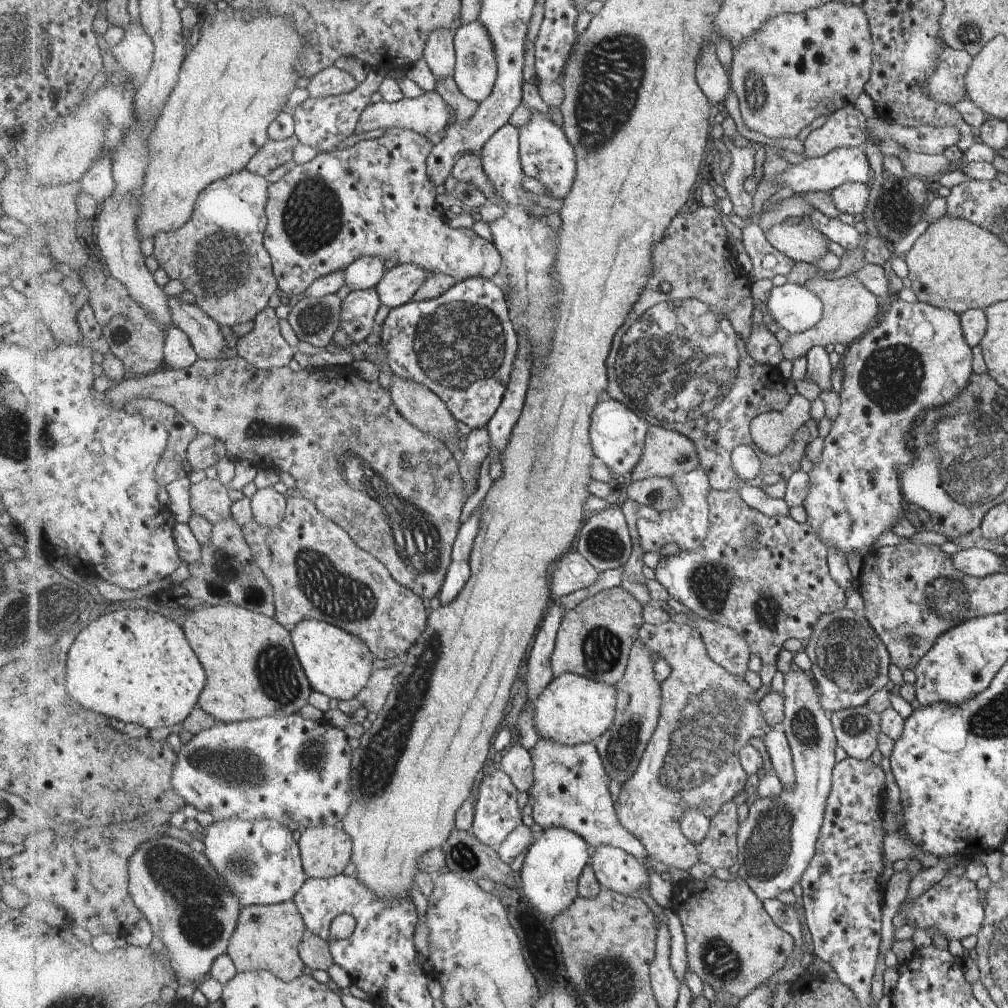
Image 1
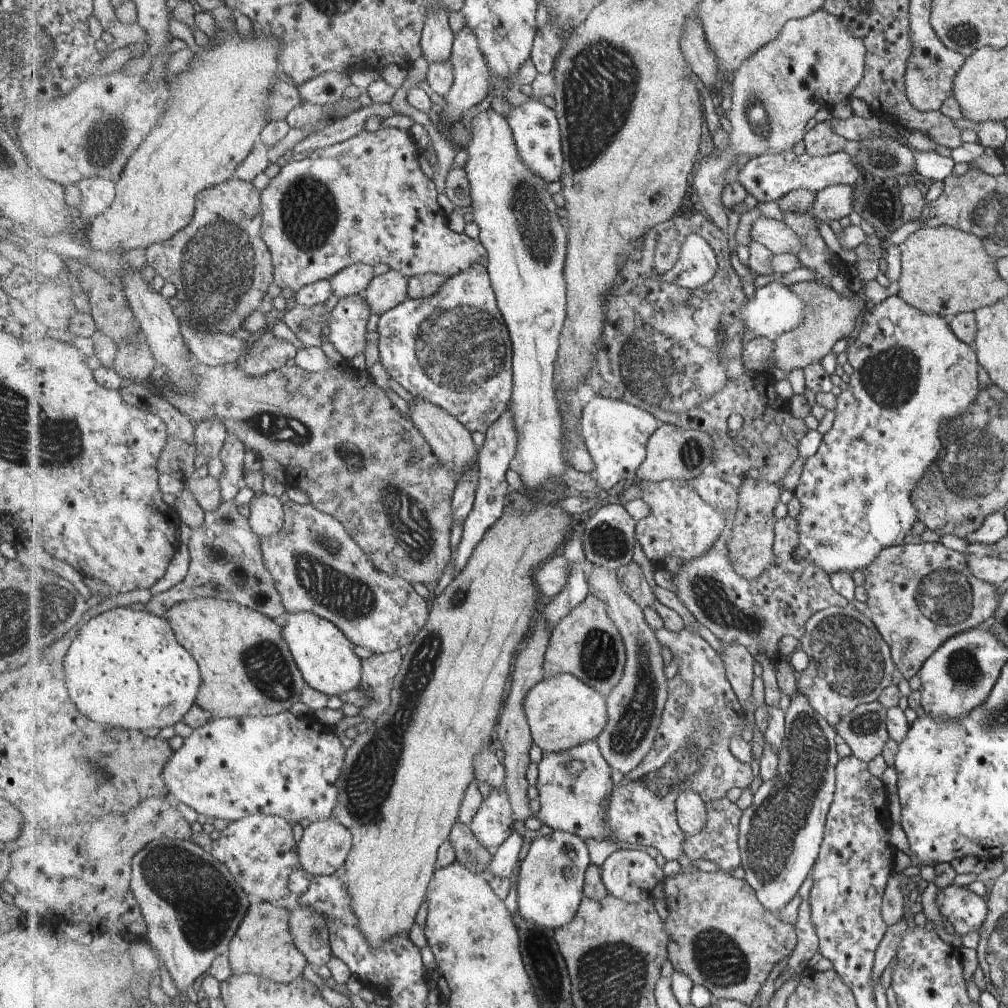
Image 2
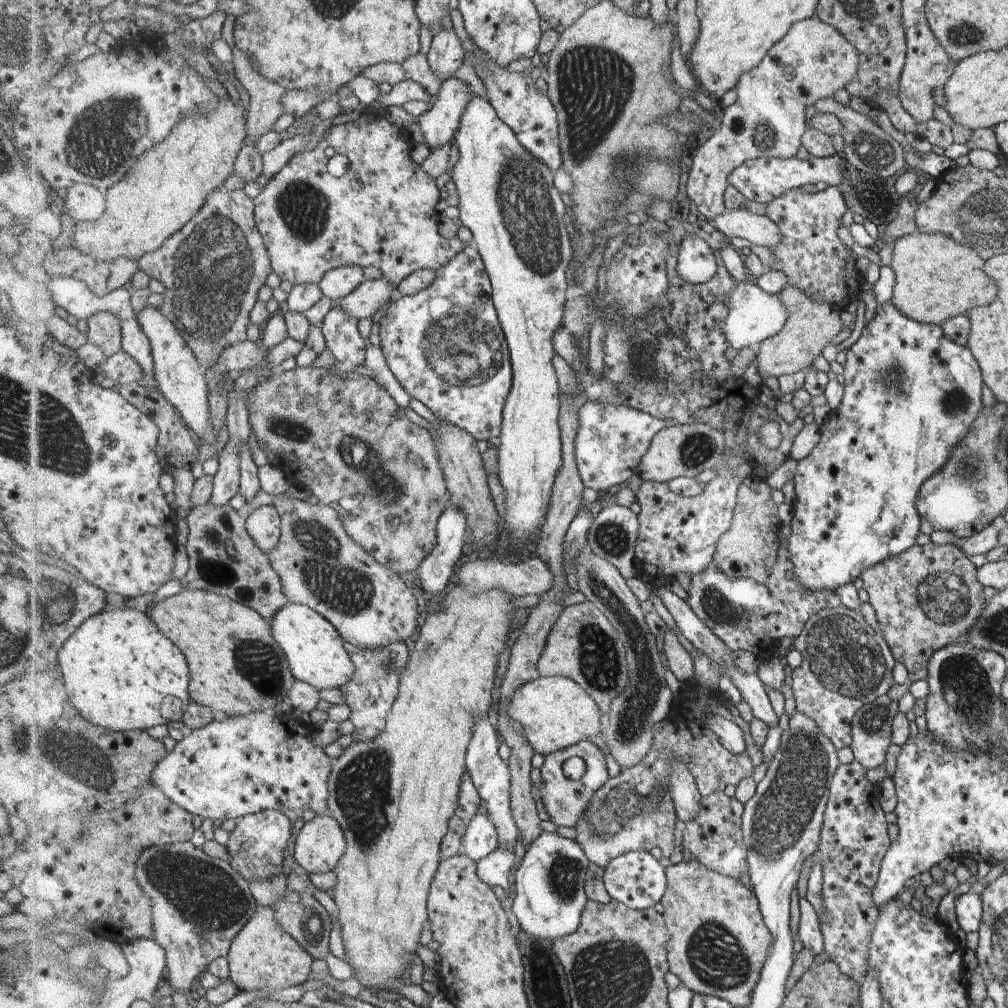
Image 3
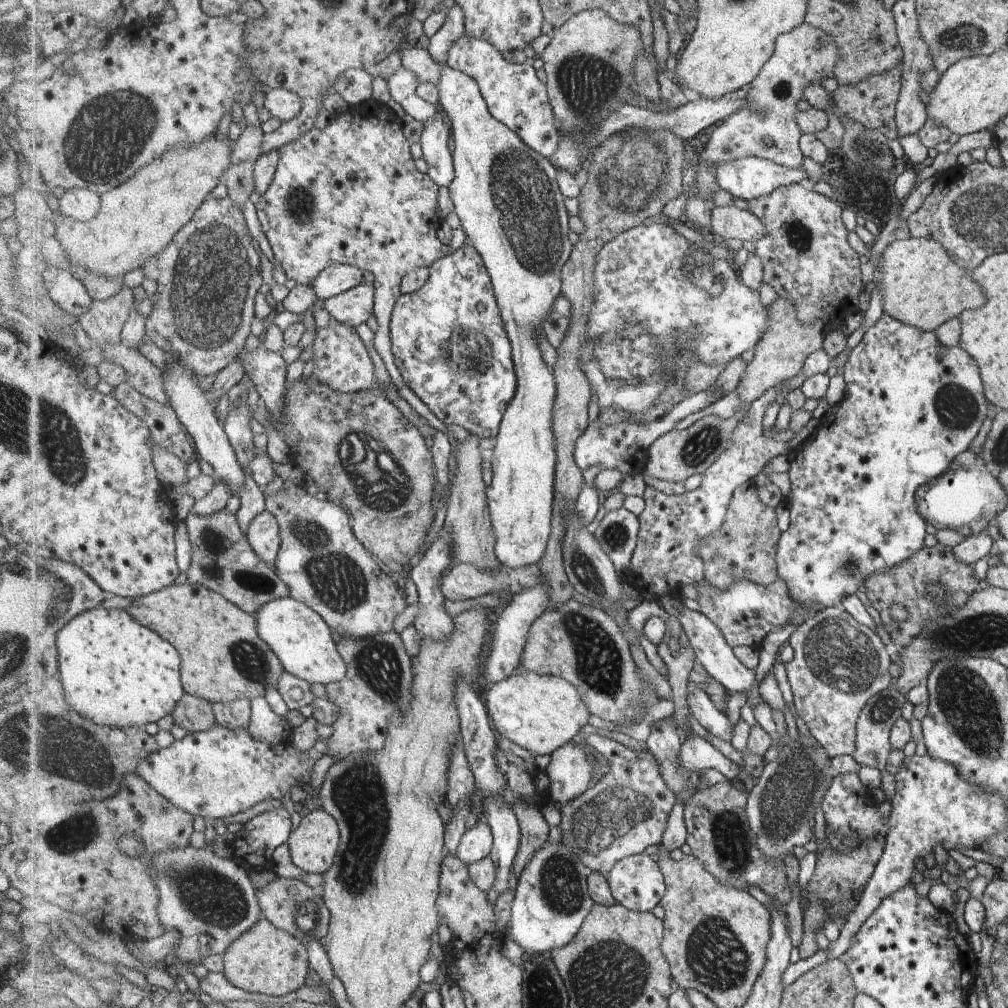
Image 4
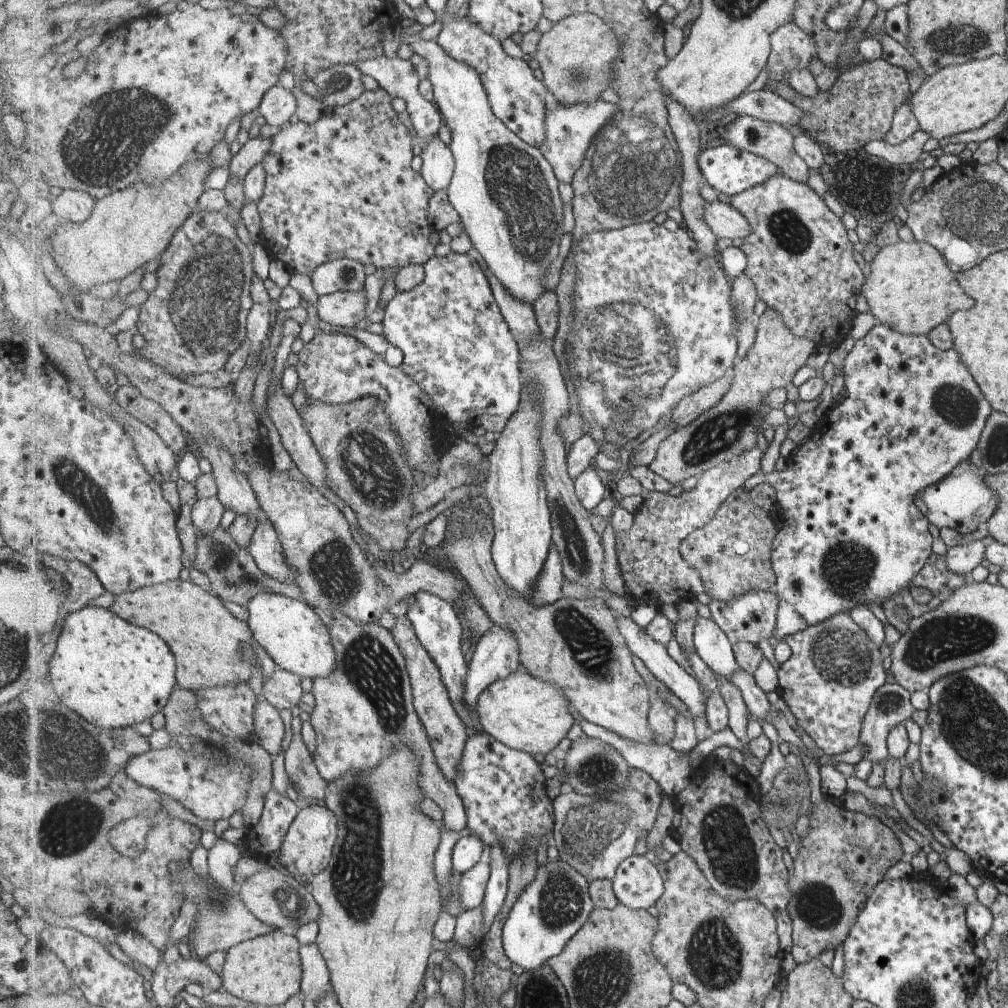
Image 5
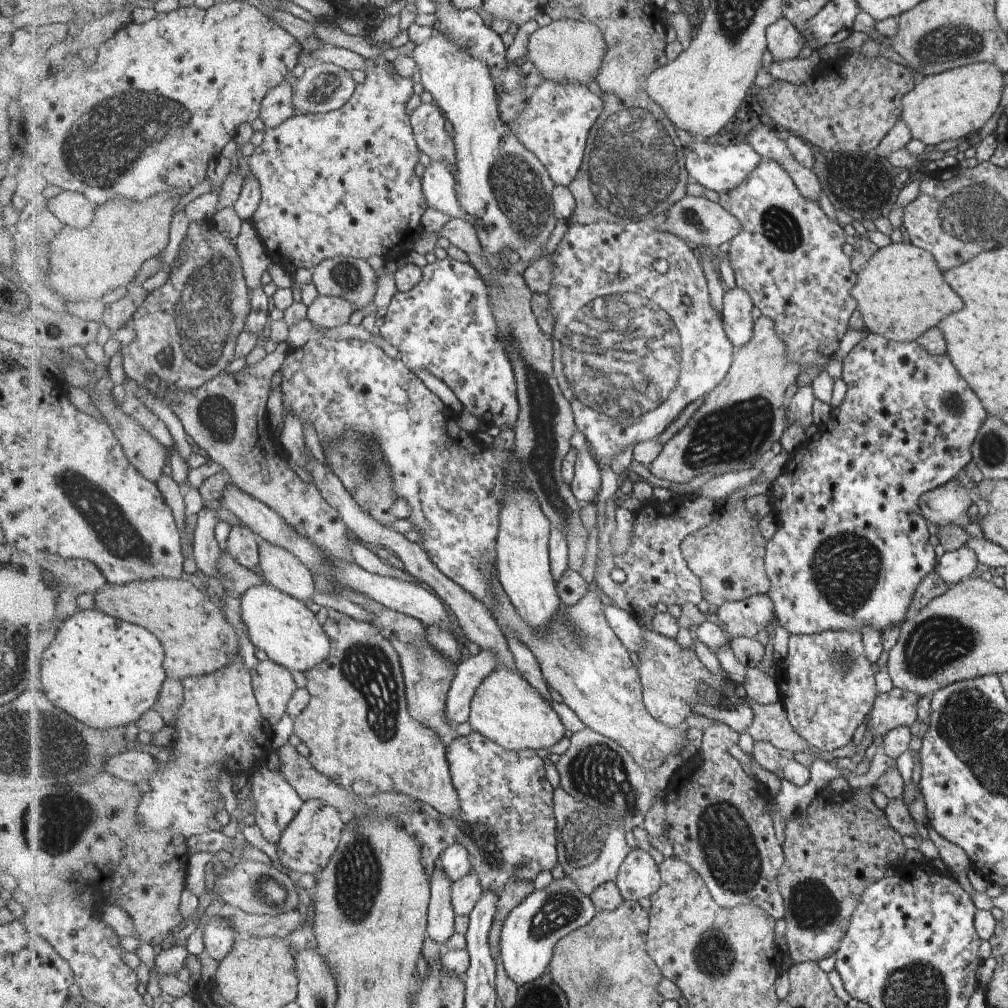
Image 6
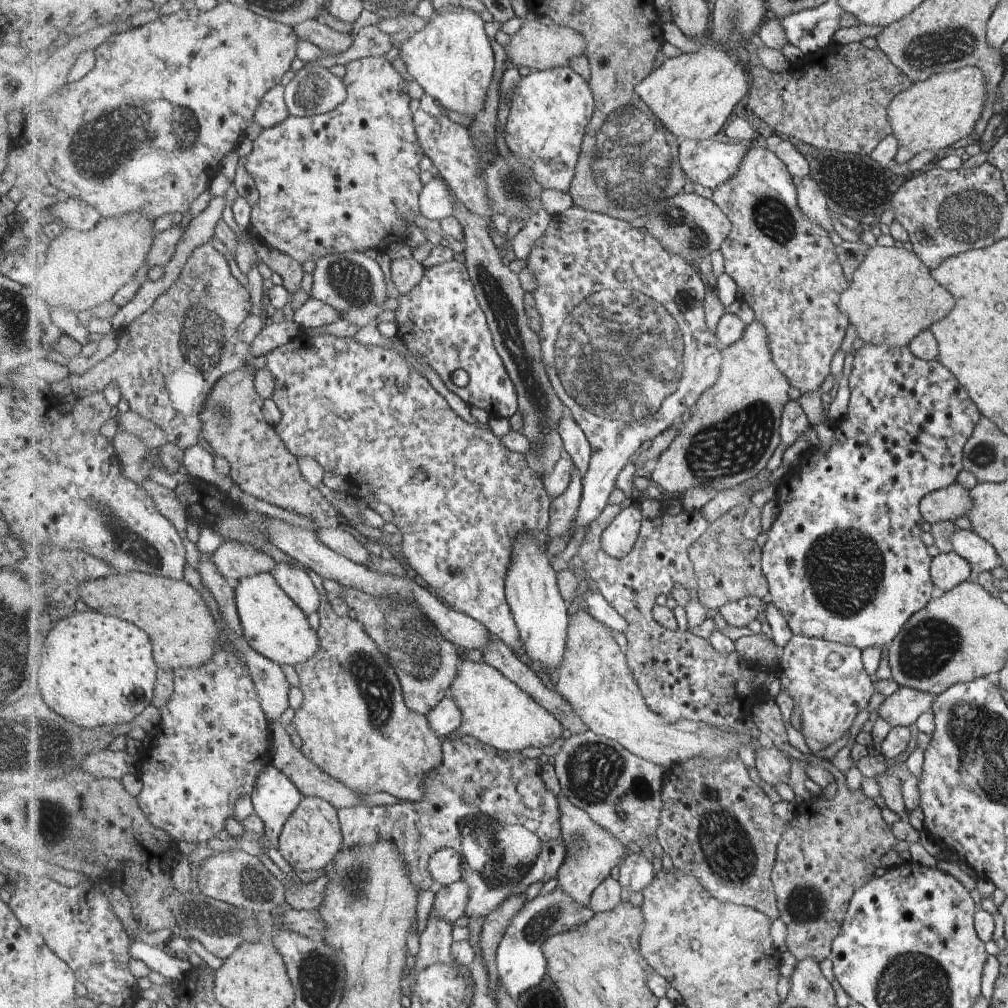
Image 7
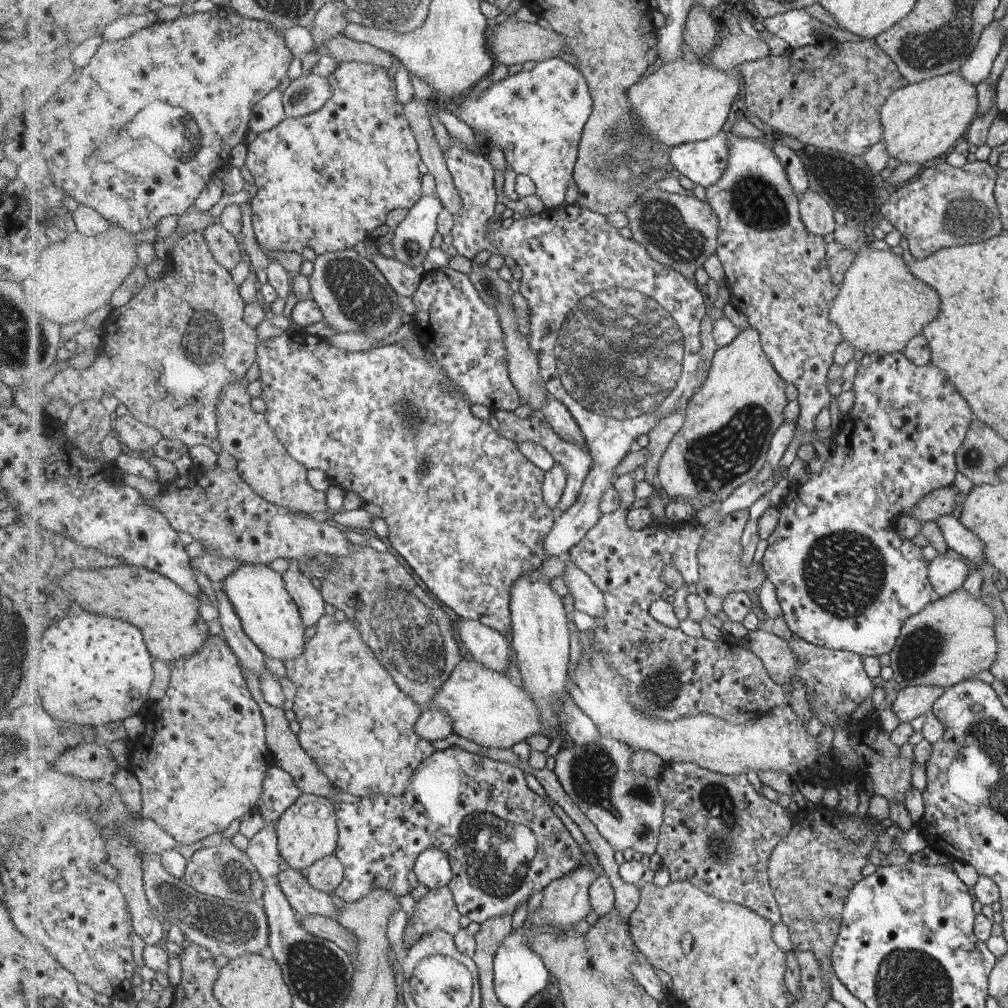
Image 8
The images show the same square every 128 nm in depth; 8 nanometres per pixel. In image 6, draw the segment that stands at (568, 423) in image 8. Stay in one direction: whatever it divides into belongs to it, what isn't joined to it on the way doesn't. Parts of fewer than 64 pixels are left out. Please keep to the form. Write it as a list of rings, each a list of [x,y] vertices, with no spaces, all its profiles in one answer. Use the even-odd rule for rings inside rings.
[[[577,430],[571,439],[572,448],[577,450],[576,475],[570,484],[582,505],[595,503],[601,490],[601,470],[592,446],[583,432]]]

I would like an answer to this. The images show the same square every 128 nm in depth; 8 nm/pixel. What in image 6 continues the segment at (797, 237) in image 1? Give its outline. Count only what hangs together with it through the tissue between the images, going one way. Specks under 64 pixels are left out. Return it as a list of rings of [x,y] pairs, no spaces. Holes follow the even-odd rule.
[[[687,195],[683,200],[669,208],[666,221],[661,227],[669,233],[683,238],[695,249],[713,248],[713,251],[716,250],[717,246],[730,242],[730,240],[739,236],[741,230],[743,230],[741,220],[725,210],[720,202],[715,203],[704,196],[695,197],[691,195]]]

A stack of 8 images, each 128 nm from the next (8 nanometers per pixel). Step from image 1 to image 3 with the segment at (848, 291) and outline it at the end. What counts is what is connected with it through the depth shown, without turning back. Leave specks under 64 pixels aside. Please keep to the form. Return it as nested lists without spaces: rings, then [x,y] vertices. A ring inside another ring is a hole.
[[[787,286],[780,296],[791,310],[791,318],[777,336],[759,344],[760,351],[754,373],[760,373],[761,376],[778,377],[783,374],[795,374],[809,368],[821,356],[823,348],[831,344],[833,338],[839,335],[843,328],[839,309],[833,304],[817,302],[815,298],[811,298],[807,292],[797,287]]]

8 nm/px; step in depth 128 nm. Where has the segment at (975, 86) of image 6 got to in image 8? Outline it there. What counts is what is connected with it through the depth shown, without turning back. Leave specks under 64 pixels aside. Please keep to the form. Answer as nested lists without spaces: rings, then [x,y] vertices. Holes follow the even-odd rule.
[[[955,71],[919,83],[908,83],[894,91],[880,108],[879,120],[881,129],[883,129],[880,142],[884,145],[888,158],[893,158],[901,164],[925,164],[941,154],[947,154],[947,150],[954,147],[953,142],[965,132],[967,124],[971,122],[971,118],[977,110],[977,104],[975,86],[965,83],[964,79],[961,79],[958,72]]]

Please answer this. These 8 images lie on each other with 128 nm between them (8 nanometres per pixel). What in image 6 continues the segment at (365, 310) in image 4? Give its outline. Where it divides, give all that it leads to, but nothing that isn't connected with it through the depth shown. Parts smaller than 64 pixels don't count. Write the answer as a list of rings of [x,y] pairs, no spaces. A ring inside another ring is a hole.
[[[318,295],[307,307],[307,318],[317,326],[333,328],[349,324],[355,306],[339,296]]]

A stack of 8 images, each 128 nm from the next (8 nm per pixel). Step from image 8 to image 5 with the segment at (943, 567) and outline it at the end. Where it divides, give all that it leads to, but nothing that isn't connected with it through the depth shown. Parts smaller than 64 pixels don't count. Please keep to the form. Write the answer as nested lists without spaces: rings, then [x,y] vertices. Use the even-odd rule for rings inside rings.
[[[981,540],[948,547],[945,553],[945,564],[949,570],[968,576],[975,566],[979,565],[985,554],[985,545]]]

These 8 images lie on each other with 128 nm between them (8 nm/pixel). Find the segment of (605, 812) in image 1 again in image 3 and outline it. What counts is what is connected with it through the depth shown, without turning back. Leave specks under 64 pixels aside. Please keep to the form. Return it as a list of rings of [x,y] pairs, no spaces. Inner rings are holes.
[[[584,740],[579,744],[574,744],[558,750],[551,755],[546,755],[545,764],[542,768],[543,786],[541,788],[541,801],[546,809],[550,821],[558,826],[569,826],[577,828],[579,820],[583,814],[589,810],[593,796],[607,784],[609,774],[607,774],[607,760],[605,754],[593,742]],[[571,754],[579,754],[587,762],[587,772],[581,780],[571,780],[565,776],[563,766],[571,758]]]

